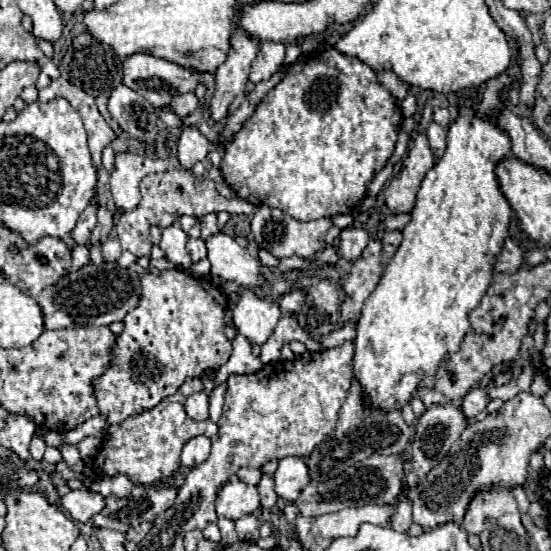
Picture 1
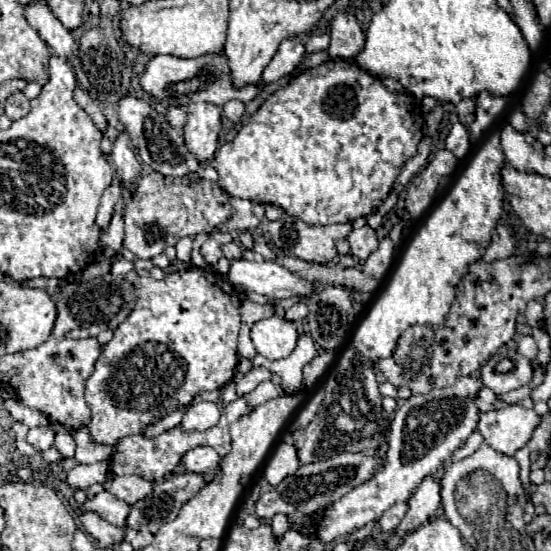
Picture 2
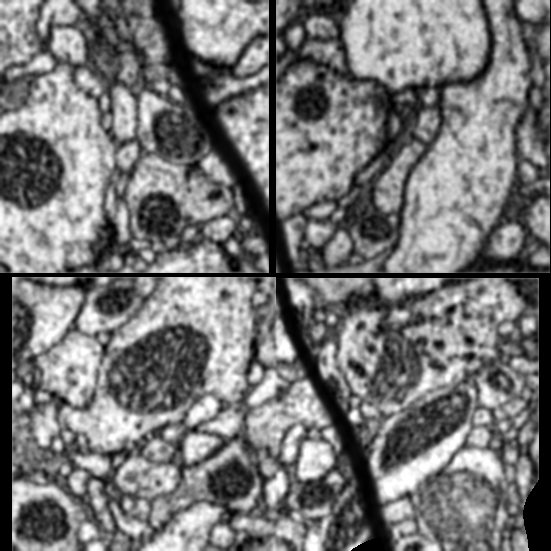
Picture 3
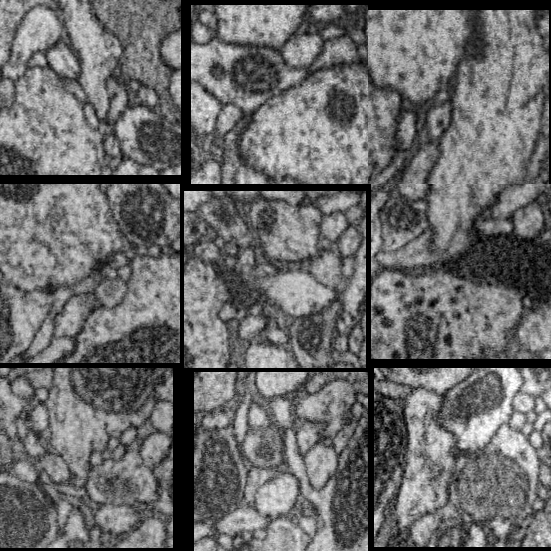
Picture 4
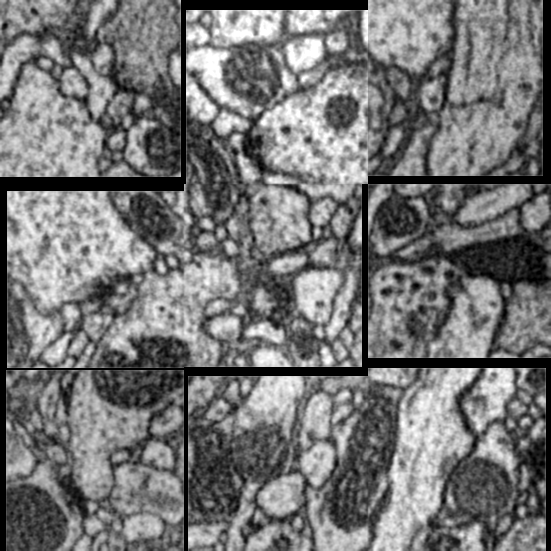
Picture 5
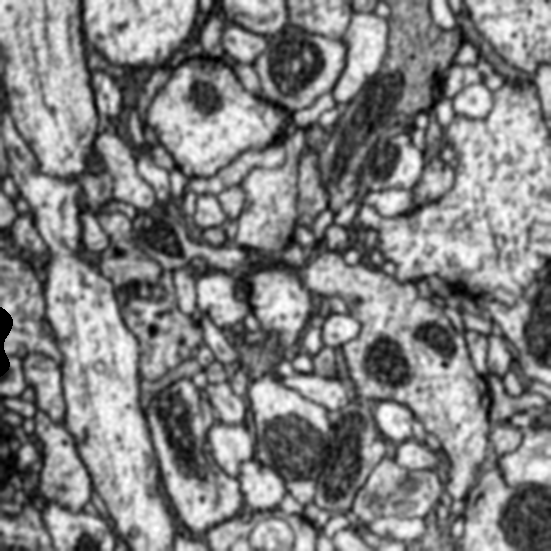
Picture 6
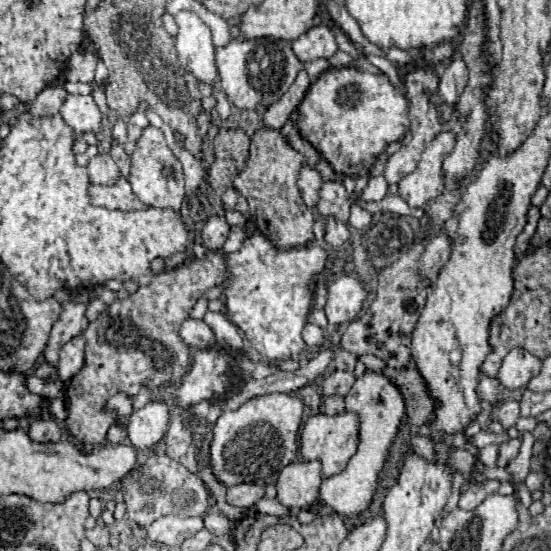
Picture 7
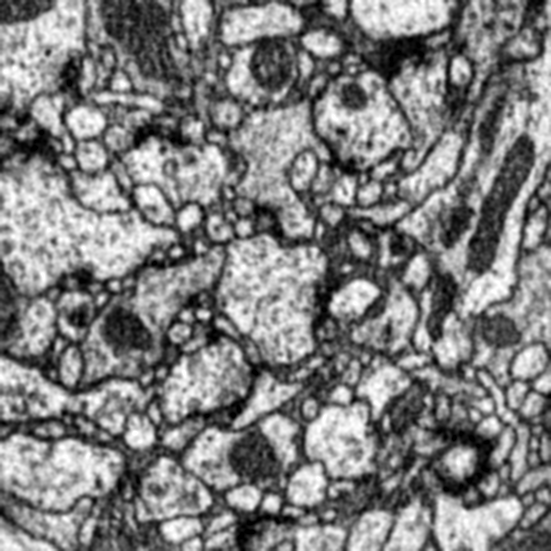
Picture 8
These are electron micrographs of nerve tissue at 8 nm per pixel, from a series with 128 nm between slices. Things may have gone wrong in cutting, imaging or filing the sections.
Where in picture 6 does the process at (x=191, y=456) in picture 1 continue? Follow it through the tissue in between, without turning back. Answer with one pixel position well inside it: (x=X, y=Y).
(x=411, y=456)

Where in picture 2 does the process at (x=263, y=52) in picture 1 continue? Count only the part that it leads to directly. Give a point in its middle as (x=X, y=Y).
(x=289, y=56)

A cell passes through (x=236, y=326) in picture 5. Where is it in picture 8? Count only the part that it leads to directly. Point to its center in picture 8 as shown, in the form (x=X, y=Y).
(x=180, y=333)

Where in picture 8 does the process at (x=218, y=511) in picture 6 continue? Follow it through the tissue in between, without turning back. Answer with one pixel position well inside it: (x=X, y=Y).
(x=382, y=382)

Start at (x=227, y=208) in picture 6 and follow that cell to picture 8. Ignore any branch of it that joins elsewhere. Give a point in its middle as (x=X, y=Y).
(x=305, y=169)

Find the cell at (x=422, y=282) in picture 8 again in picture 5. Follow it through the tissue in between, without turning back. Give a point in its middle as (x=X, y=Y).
(x=490, y=206)

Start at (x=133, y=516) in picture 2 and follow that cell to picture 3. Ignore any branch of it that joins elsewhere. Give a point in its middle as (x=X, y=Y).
(x=226, y=478)

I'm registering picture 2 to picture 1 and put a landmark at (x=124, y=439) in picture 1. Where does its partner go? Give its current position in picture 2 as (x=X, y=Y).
(x=133, y=444)

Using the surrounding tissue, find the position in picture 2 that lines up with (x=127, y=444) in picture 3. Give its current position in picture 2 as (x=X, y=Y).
(x=114, y=451)

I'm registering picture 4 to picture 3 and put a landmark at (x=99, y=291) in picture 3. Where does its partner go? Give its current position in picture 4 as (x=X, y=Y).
(x=70, y=291)

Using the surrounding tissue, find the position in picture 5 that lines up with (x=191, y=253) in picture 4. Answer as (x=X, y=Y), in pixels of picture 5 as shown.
(x=188, y=246)

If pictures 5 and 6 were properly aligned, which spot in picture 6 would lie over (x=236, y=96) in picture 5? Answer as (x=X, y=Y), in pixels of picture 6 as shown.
(x=316, y=86)

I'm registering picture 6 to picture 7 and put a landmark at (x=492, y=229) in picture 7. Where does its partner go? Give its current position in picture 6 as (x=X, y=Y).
(x=58, y=229)

